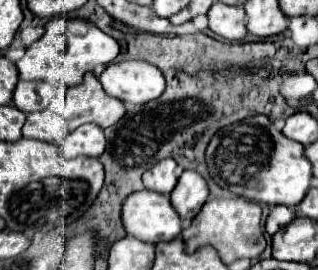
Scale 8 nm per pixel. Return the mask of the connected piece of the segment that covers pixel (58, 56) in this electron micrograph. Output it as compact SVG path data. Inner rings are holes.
M53 18L45 24L45 34L27 46L25 56L17 62L21 80L45 80L63 82L65 86L75 86L83 80L83 74L93 70L97 64L111 64L119 54L119 44L109 34L101 32L97 26L82 19Z

